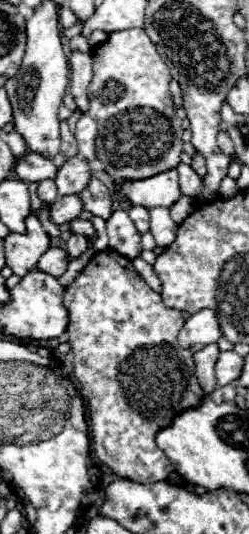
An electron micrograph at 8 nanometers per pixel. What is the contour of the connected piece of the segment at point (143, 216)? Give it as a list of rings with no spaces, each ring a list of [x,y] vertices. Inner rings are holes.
[[[136,205],[136,207],[132,207],[132,209],[130,209],[130,213],[128,213],[128,215],[130,215],[130,217],[132,217],[132,221],[136,223],[138,231],[144,235],[144,233],[148,231],[148,225],[150,225],[148,209],[142,209],[140,205]]]

